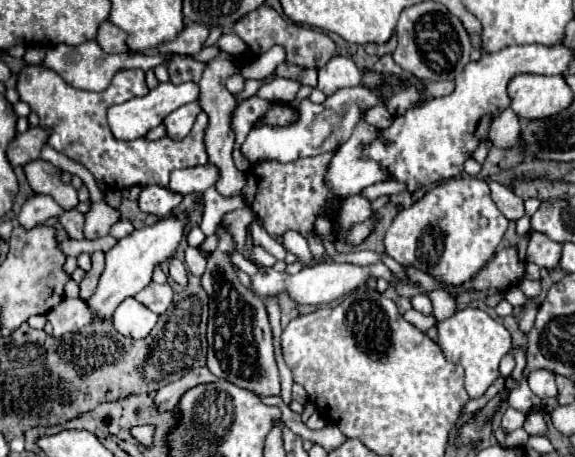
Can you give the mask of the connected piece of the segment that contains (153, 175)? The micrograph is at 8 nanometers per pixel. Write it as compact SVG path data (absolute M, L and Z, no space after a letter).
M34 64L34 66L24 66L20 70L16 90L20 94L20 100L26 102L32 108L32 112L40 116L40 128L50 132L48 144L54 150L66 154L70 160L80 162L84 168L92 172L96 182L108 184L108 188L124 190L130 186L150 186L150 184L166 186L170 182L170 174L176 168L188 168L208 162L208 152L204 144L204 134L208 126L206 112L200 112L192 132L180 142L170 140L168 136L156 142L146 142L146 138L138 138L136 142L122 142L112 136L106 124L106 110L112 104L122 104L130 98L144 96L148 92L142 70L118 72L112 78L108 90L90 92L70 86L52 68Z

